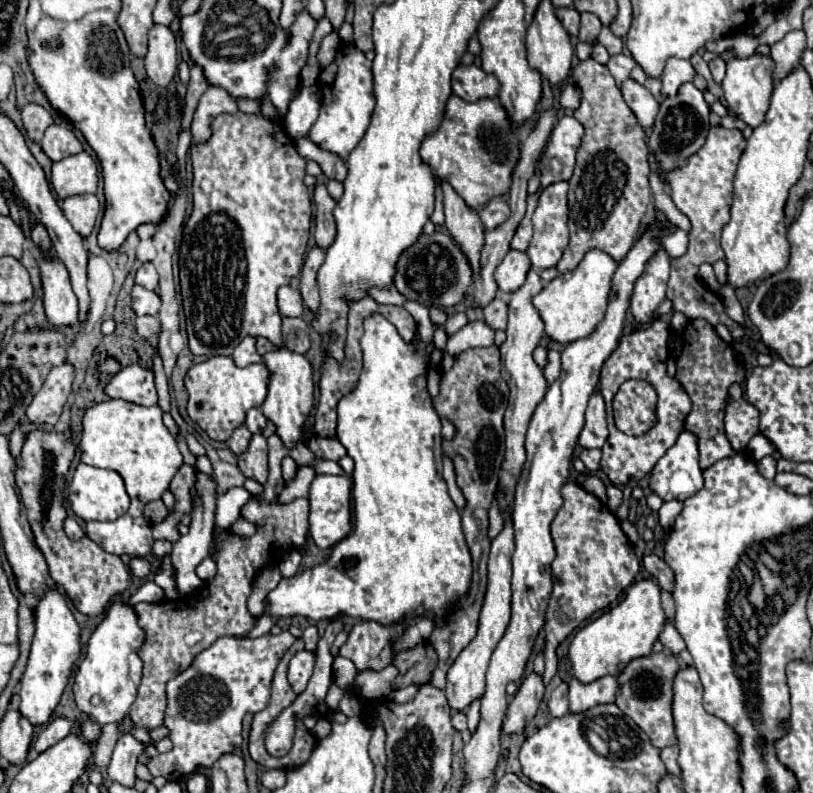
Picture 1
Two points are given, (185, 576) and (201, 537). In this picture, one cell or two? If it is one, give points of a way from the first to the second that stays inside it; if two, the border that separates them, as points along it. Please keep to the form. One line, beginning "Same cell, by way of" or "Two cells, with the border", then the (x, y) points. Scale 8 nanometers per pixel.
Same cell, by way of (195, 557)

